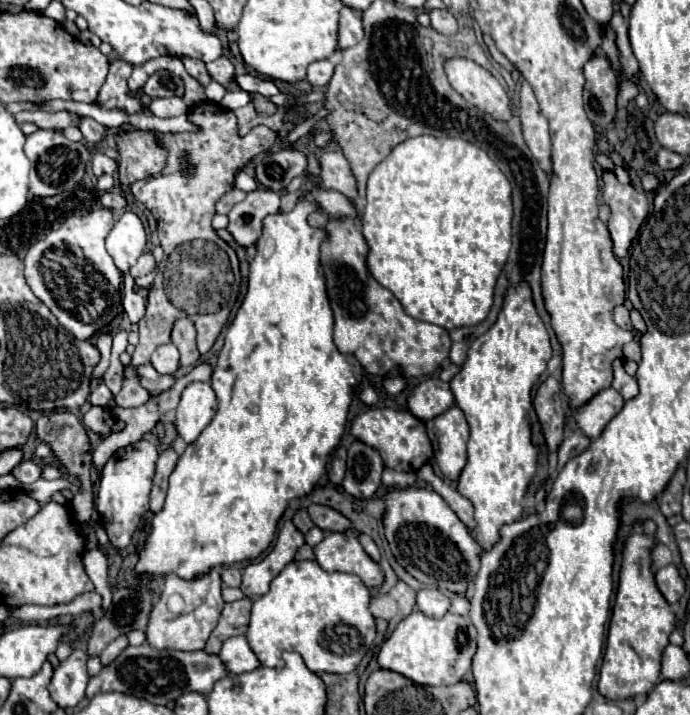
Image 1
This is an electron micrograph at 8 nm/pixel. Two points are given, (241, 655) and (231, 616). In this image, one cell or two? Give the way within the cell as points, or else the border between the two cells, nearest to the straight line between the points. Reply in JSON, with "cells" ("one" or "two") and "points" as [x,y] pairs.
{"cells":"two","points":[[218,655],[220,653],[222,644],[226,640],[229,640],[234,636],[245,635]]}

